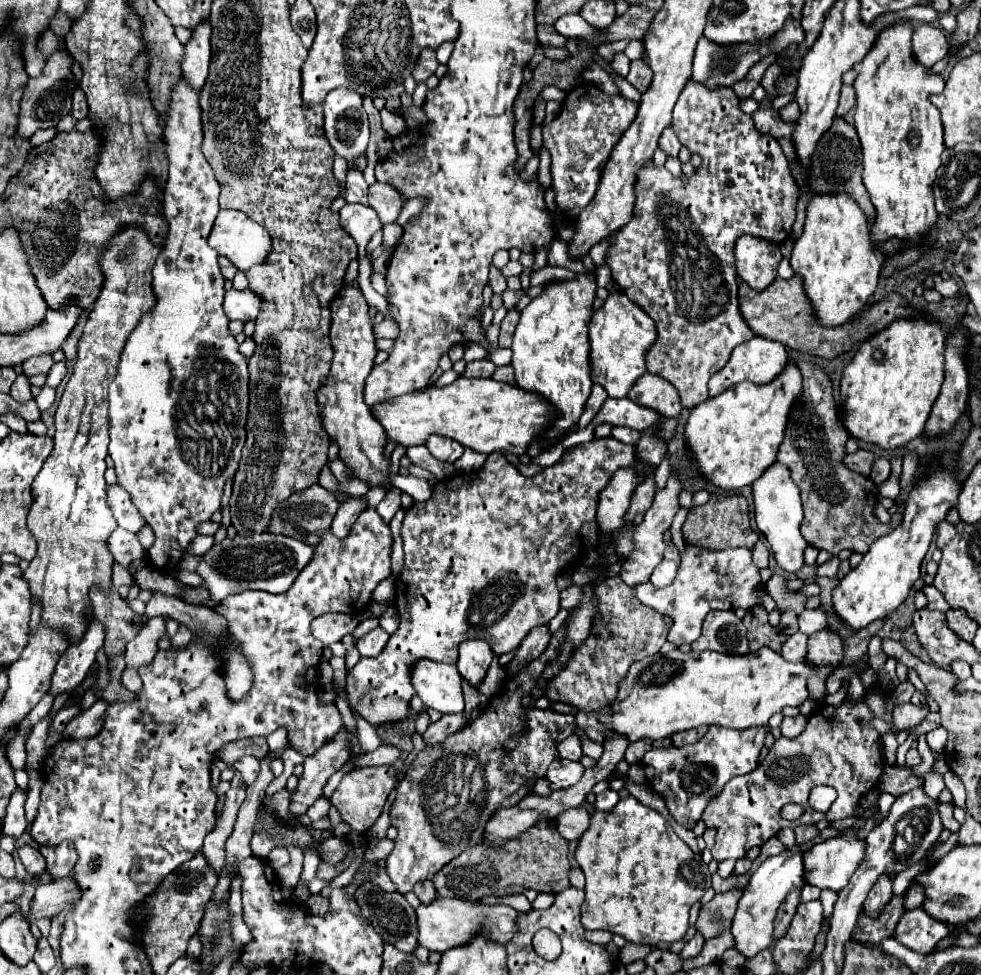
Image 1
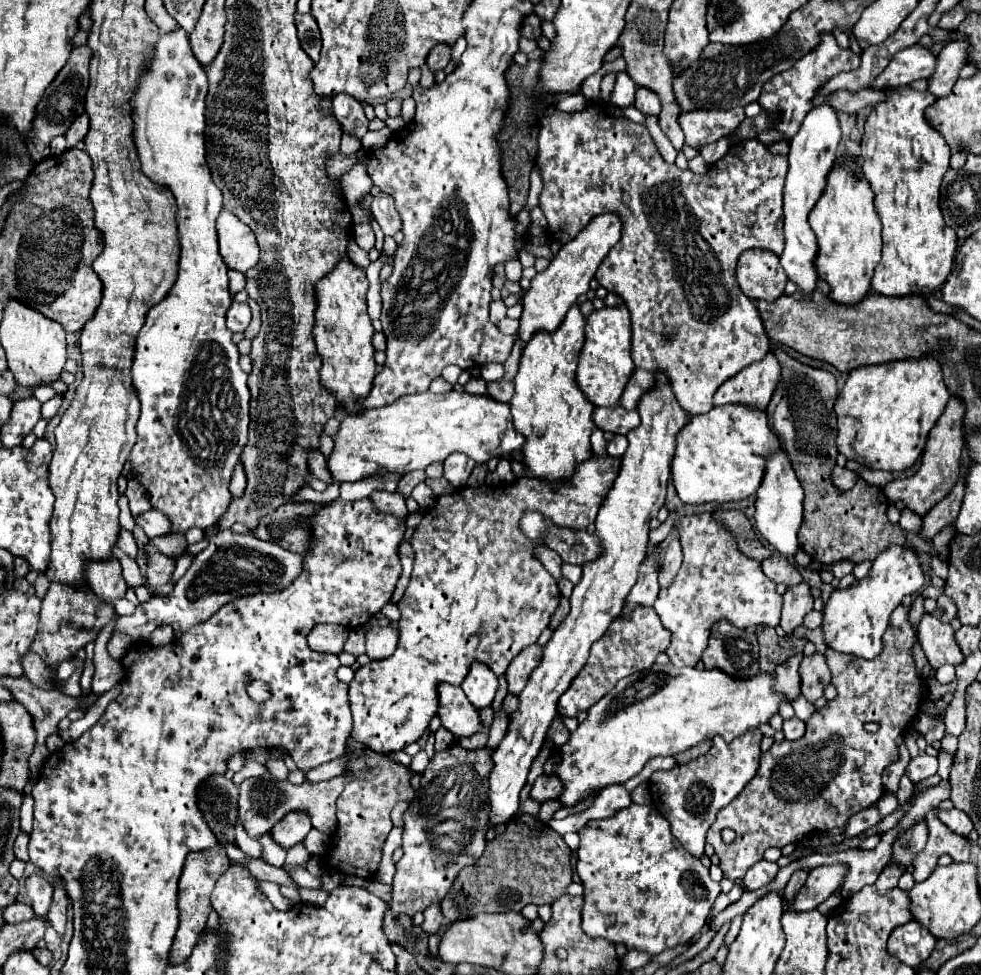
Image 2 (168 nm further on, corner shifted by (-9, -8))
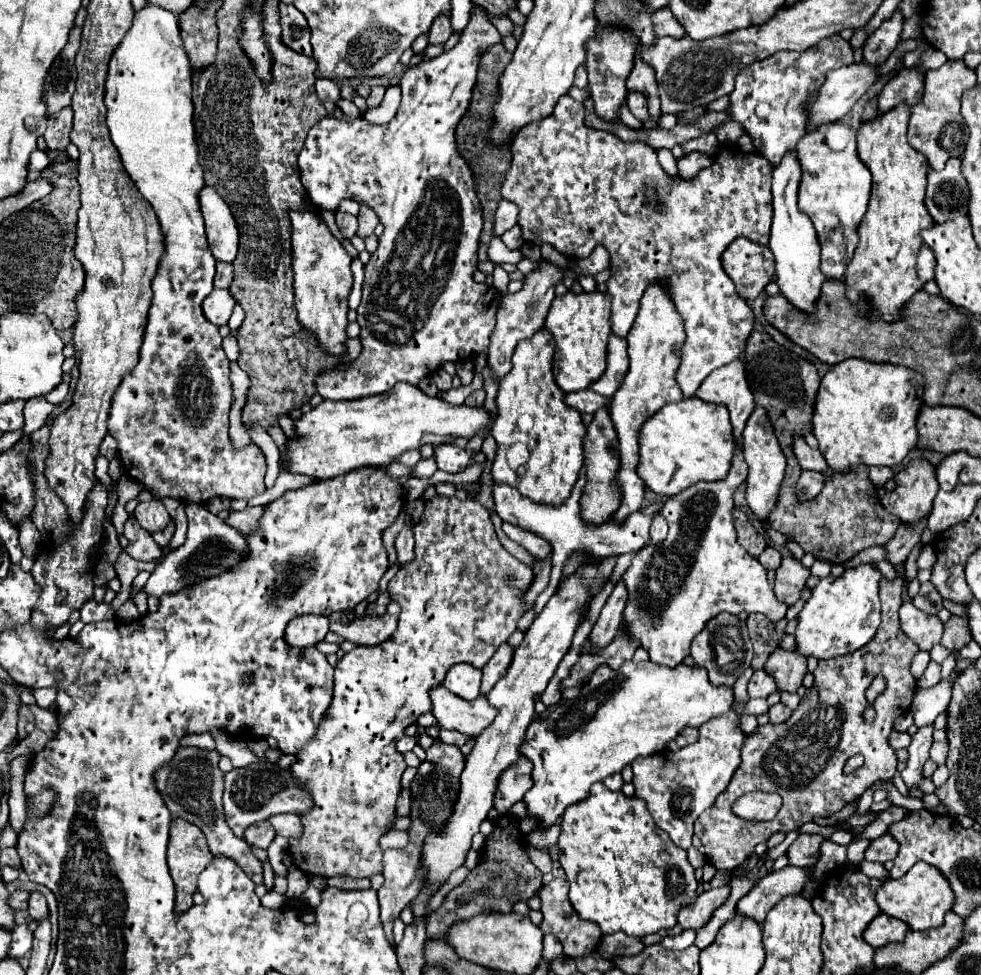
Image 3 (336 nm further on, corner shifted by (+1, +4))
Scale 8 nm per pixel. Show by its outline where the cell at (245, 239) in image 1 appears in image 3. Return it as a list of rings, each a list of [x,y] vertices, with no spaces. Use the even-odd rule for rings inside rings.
[[[205,185],[199,191],[199,205],[205,219],[205,233],[213,257],[217,261],[231,263],[239,249],[239,231],[227,203],[213,187]]]

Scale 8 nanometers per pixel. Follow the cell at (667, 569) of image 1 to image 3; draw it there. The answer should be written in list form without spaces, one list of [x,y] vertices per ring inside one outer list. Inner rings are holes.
[[[655,515],[651,521],[651,543],[659,545],[667,535],[667,521],[661,515]]]

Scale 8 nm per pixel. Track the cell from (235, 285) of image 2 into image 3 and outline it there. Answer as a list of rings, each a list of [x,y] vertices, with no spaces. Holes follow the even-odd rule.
[[[217,263],[217,273],[215,273],[215,287],[229,289],[233,281],[233,267],[231,263]]]

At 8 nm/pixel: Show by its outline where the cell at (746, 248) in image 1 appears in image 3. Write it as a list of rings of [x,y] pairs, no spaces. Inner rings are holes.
[[[739,237],[727,247],[721,255],[721,263],[745,301],[759,297],[775,273],[775,261],[769,247],[753,243],[747,237]]]

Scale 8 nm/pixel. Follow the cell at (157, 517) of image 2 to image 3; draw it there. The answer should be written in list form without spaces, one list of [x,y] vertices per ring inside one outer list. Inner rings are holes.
[[[151,499],[147,503],[139,503],[133,515],[139,521],[139,525],[149,533],[165,529],[169,525],[169,521],[171,521],[165,505],[161,501],[157,501],[157,499]]]

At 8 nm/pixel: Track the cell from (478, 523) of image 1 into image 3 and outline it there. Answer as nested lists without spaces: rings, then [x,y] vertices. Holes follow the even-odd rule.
[[[435,495],[425,505],[423,517],[413,531],[415,559],[401,565],[397,575],[389,581],[391,599],[401,605],[397,631],[389,641],[375,645],[373,649],[355,647],[339,659],[333,677],[333,699],[317,727],[317,737],[313,737],[301,753],[295,753],[295,763],[289,769],[297,781],[309,789],[315,805],[309,813],[299,815],[303,835],[299,839],[289,839],[289,855],[305,875],[371,877],[381,873],[383,849],[379,847],[379,837],[393,827],[401,775],[407,767],[403,755],[395,749],[395,741],[403,737],[405,727],[415,723],[421,713],[431,711],[429,689],[443,683],[451,665],[469,663],[481,669],[497,647],[517,629],[517,621],[523,615],[521,597],[533,581],[533,571],[503,549],[495,535],[489,511],[483,505],[471,497],[447,499]]]

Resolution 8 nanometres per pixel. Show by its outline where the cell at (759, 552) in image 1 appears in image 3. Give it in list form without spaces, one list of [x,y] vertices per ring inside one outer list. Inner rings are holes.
[[[767,547],[761,557],[759,557],[759,563],[765,567],[765,569],[777,569],[781,565],[781,553],[773,547]]]

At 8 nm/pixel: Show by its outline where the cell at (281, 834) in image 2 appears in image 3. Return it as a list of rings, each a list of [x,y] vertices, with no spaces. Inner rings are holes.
[[[259,821],[257,825],[245,829],[245,833],[243,833],[243,839],[251,847],[261,847],[261,849],[267,849],[269,843],[273,841],[273,837],[275,837],[275,829],[269,825],[269,821]]]

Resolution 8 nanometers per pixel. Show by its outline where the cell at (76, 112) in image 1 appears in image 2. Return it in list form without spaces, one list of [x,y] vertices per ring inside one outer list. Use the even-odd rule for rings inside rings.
[[[83,113],[81,117],[77,117],[77,119],[73,121],[71,129],[65,133],[67,143],[69,143],[69,149],[75,147],[75,145],[87,135],[87,131],[89,131],[89,117],[87,117],[87,113]]]

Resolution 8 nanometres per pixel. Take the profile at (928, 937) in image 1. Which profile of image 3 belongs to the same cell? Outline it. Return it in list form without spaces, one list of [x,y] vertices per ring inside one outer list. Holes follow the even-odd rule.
[[[879,913],[865,929],[863,937],[865,941],[871,945],[871,947],[881,947],[881,945],[887,945],[887,943],[897,943],[897,941],[903,941],[905,933],[909,931],[909,927],[901,921],[901,919],[895,919],[895,917],[889,917],[885,913]]]

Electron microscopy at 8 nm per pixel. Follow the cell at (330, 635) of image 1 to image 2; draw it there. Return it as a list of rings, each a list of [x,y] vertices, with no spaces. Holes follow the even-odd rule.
[[[315,625],[307,637],[307,643],[313,651],[321,653],[341,653],[349,637],[349,629],[343,625]]]

